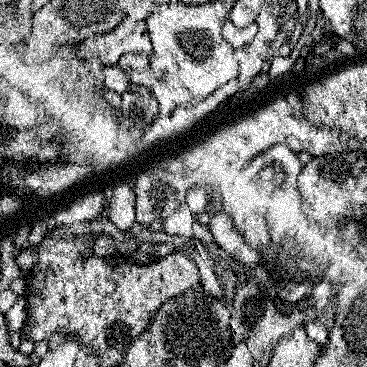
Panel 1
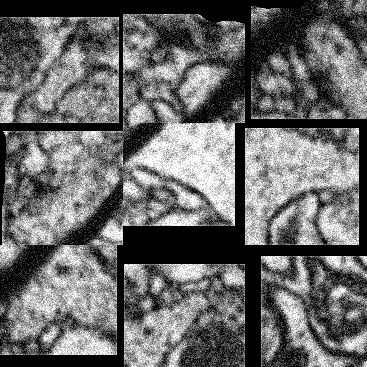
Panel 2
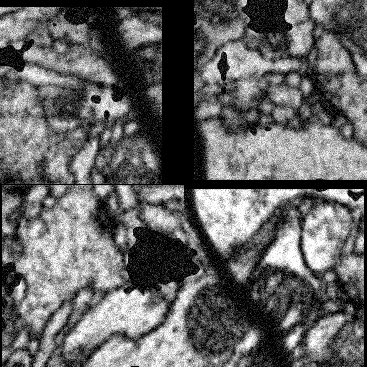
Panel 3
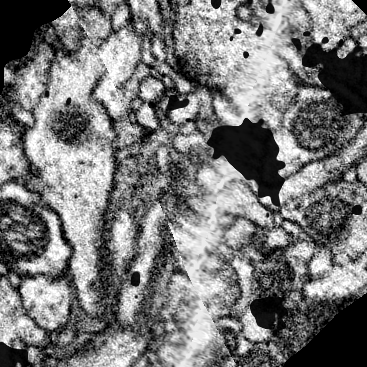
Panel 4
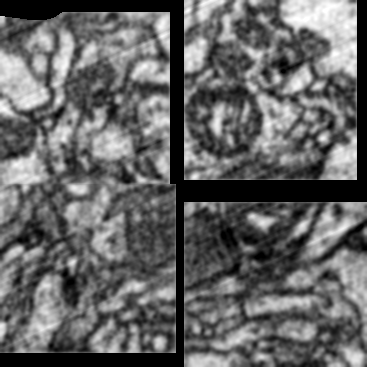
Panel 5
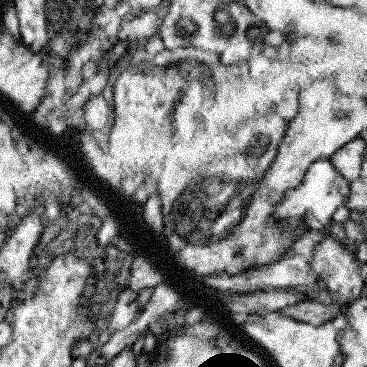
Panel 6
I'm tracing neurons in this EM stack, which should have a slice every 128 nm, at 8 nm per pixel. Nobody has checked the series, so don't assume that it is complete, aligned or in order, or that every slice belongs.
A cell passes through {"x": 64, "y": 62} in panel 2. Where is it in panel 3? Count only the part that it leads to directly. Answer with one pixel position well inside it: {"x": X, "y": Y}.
{"x": 16, "y": 26}

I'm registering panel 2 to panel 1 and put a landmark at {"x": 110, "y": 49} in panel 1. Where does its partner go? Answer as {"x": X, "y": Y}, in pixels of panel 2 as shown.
{"x": 136, "y": 81}

